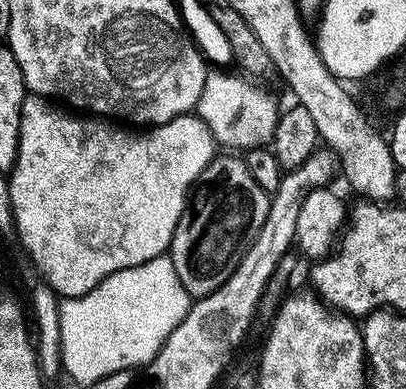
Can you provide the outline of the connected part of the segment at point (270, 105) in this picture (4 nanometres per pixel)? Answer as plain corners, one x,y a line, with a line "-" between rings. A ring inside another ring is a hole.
209,72
196,106
196,115
209,127
219,146
240,149
265,146
271,142
279,119
279,110
276,109
273,97
256,86
259,84
245,76
236,75

